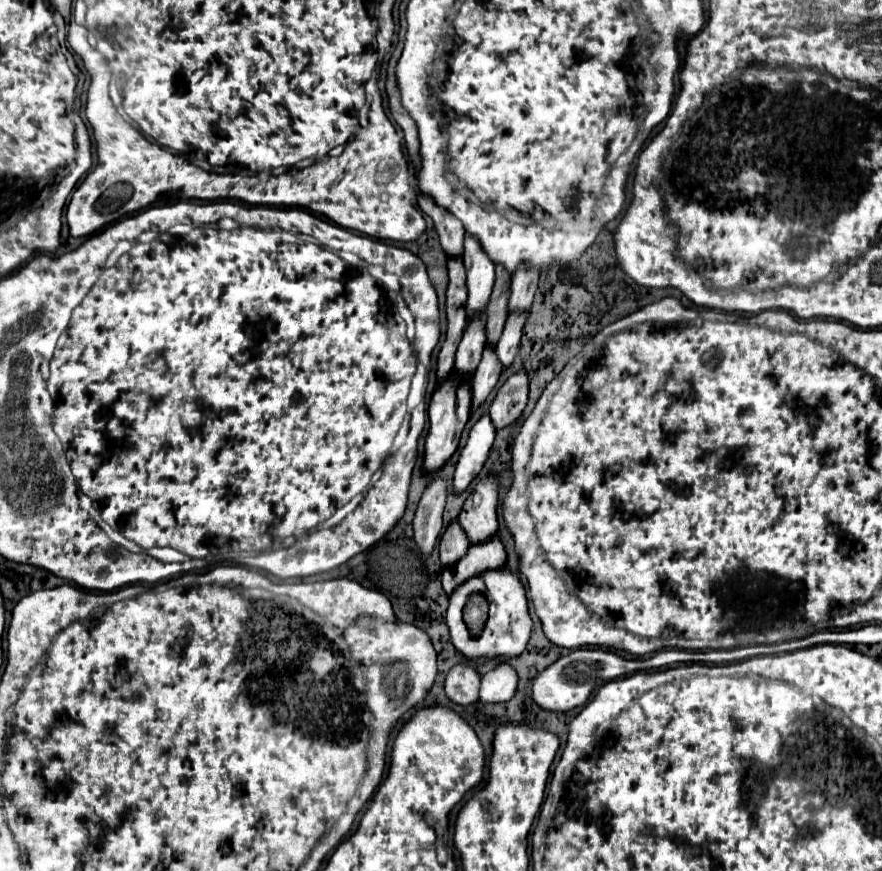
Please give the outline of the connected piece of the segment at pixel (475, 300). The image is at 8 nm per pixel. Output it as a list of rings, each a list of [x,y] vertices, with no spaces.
[[[465,235],[463,247],[465,247],[463,265],[467,269],[467,291],[469,291],[467,315],[471,317],[475,311],[483,309],[489,301],[495,281],[495,265],[491,263],[491,259],[487,259],[487,255],[483,255],[483,251],[479,251],[479,245],[475,243],[475,239],[471,239],[471,235]]]

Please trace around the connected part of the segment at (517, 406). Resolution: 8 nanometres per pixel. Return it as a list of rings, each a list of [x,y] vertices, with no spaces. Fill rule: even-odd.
[[[523,371],[513,373],[497,391],[489,415],[497,429],[511,425],[525,409],[529,395],[529,377]]]

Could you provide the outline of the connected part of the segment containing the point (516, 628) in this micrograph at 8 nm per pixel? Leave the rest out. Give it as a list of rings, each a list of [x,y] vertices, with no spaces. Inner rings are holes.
[[[503,565],[499,571],[485,571],[483,575],[477,575],[475,579],[467,579],[463,587],[455,589],[455,595],[449,595],[449,609],[445,617],[449,631],[451,631],[451,641],[469,659],[479,659],[479,657],[517,657],[523,653],[529,641],[531,633],[531,617],[527,611],[527,597],[525,597],[525,587],[521,579],[507,567]],[[471,593],[483,593],[489,601],[489,619],[483,627],[481,633],[473,633],[467,623],[463,621],[463,607],[465,601]]]

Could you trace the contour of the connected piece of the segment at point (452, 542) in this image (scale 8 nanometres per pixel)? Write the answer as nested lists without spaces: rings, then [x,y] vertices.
[[[459,519],[451,521],[451,525],[445,529],[441,543],[439,543],[439,553],[441,553],[441,563],[453,565],[455,561],[459,561],[465,551],[469,549],[469,539],[463,535],[463,527],[459,527]]]

